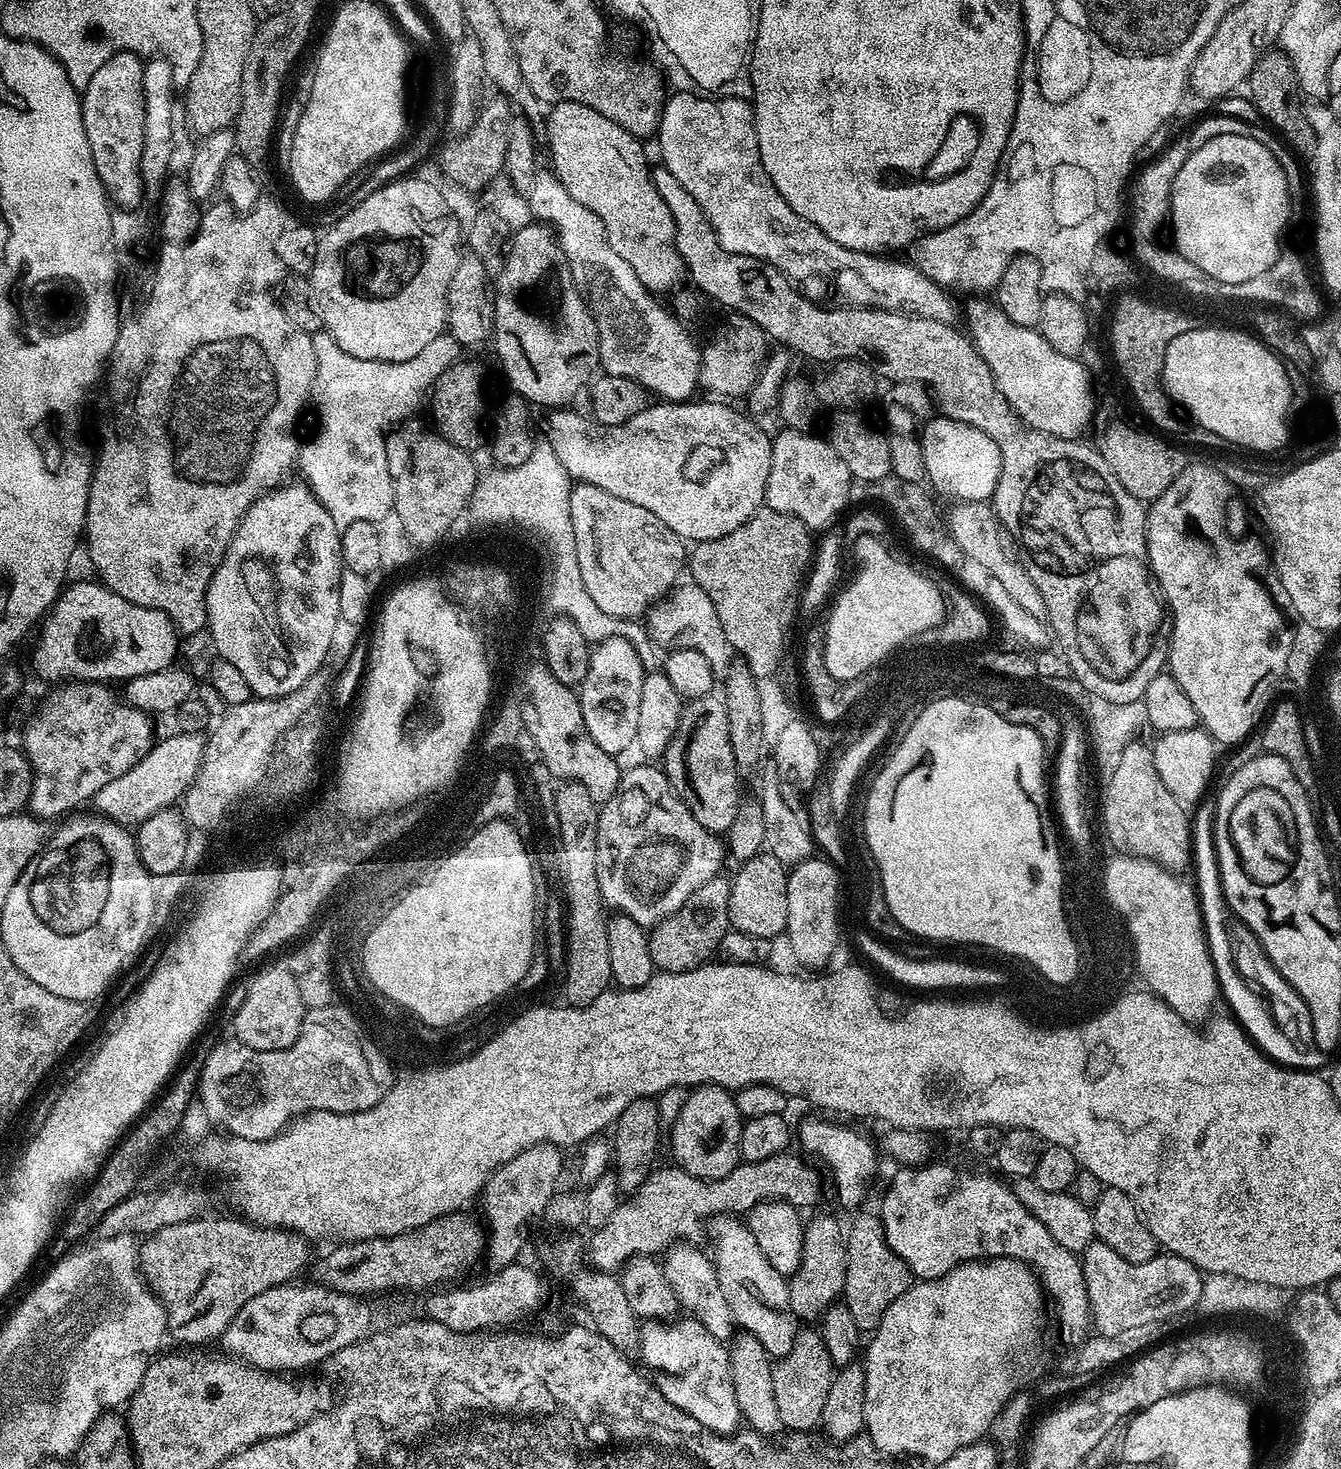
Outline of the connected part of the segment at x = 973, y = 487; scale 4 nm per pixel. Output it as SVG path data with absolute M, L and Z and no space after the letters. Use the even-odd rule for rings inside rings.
M943 414L933 415L918 436L926 462L926 480L952 502L991 501L996 493L1002 458L998 446L974 426L952 420Z

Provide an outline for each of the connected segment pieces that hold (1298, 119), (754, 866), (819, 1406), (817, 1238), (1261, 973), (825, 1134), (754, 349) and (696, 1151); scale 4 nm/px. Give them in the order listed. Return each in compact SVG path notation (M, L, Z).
M1278 48L1265 52L1249 76L1249 86L1249 95L1255 102L1259 115L1279 132L1279 135L1287 141L1297 157L1311 158L1315 156L1314 126L1308 118L1307 109L1298 106L1298 81L1296 70L1289 60L1289 56Z
M762 850L754 858L739 865L736 877L731 877L730 906L728 907L729 925L737 933L756 936L760 940L775 941L776 936L783 937L788 930L786 914L786 886L789 869L778 858Z
M815 1329L799 1331L790 1354L773 1365L775 1402L779 1416L790 1430L810 1430L823 1419L834 1365L825 1342Z
M816 1216L804 1225L804 1245L800 1265L788 1280L788 1305L793 1317L819 1321L833 1304L843 1297L846 1270L848 1269L848 1237L845 1225L840 1225L832 1216Z
M1229 915L1224 922L1224 935L1227 936L1230 966L1234 966L1234 974L1238 974L1240 985L1247 992L1253 992L1266 1007L1265 1015L1273 1028L1292 1044L1298 1053L1311 1052L1317 1048L1312 1033L1312 1019L1308 1007L1302 1002L1300 995L1282 978L1282 974L1268 961L1264 948L1256 940L1256 935L1235 916Z
M812 1116L809 1120L801 1122L800 1132L798 1128L798 1144L799 1140L801 1146L805 1148L803 1151L809 1157L817 1156L826 1172L828 1167L841 1206L858 1207L868 1192L868 1183L871 1182L872 1175L876 1172L876 1148L872 1145L871 1138L846 1124L835 1124L832 1120L819 1120L818 1117Z
M734 316L731 318L732 320L728 321L726 326L722 327L708 344L705 343L701 351L701 383L706 388L708 386L714 390L715 395L724 398L732 398L728 396L740 396L742 398L750 393L760 380L760 375L770 355L770 341L765 332L748 317Z
M716 1084L693 1087L687 1093L681 1113L670 1129L672 1156L676 1159L673 1161L703 1180L726 1178L726 1174L730 1174L730 1170L734 1170L742 1160L741 1127L742 1117L736 1105L736 1097L729 1089L719 1088Z

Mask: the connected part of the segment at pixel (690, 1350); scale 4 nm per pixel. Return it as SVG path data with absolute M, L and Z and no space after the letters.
M680 1319L647 1321L640 1330L639 1355L650 1367L668 1375L658 1387L675 1408L693 1416L707 1431L723 1436L735 1433L742 1424L742 1415L736 1401L729 1349L700 1320Z

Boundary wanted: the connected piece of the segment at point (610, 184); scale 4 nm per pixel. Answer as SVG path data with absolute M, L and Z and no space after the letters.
M562 102L553 104L546 112L546 141L552 151L551 171L566 186L570 198L582 202L586 210L594 210L598 218L602 218L602 226L610 238L610 246L618 250L621 258L626 258L630 266L634 266L634 274L638 274L641 282L649 292L661 294L671 293L680 279L685 279L684 259L676 249L676 227L674 218L666 202L654 190L654 182L650 171L650 163L644 157L644 148L637 137L632 136L618 122L610 122L598 110L590 110L590 106L582 106L578 102Z

